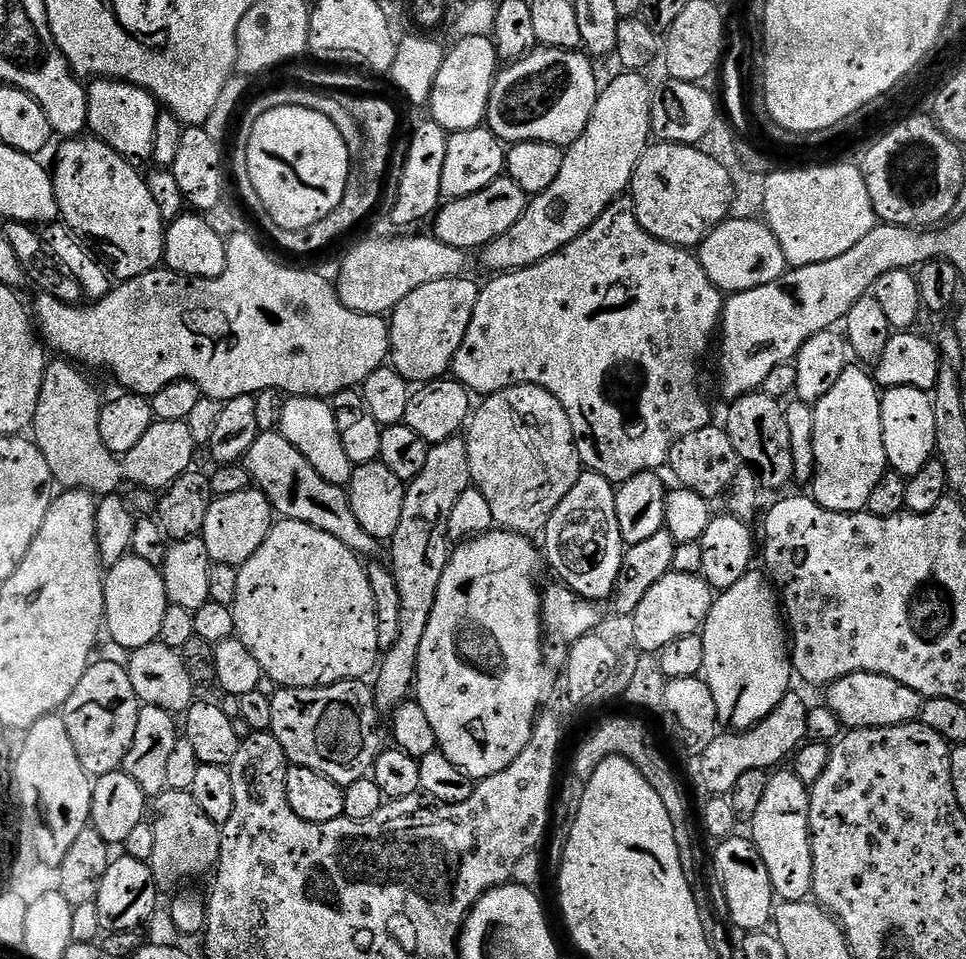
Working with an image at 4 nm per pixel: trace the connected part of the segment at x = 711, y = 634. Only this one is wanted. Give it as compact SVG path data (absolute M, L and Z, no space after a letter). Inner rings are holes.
M750 570L745 576L738 578L738 582L734 582L734 586L723 589L712 601L712 609L704 623L702 635L704 637L704 645L706 646L706 658L704 659L702 679L710 686L710 694L714 694L717 721L719 721L721 725L729 724L729 726L732 727L729 729L732 730L752 728L758 722L762 722L774 711L778 706L778 702L782 702L782 698L789 695L791 688L788 687L791 686L792 680L794 681L792 658L790 655L790 636L786 631L785 621L782 619L782 604L778 599L777 589L774 587L772 581L768 579L767 575L760 570Z

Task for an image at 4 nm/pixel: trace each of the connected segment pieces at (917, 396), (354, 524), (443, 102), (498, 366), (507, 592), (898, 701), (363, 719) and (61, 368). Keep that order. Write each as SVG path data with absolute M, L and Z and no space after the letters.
M902 386L887 389L880 397L882 410L882 442L886 442L886 458L891 471L902 477L913 476L934 458L934 406L931 395L921 388Z
M279 430L261 432L257 436L254 446L244 455L242 461L244 469L250 474L253 485L266 494L266 498L272 503L272 511L277 517L293 520L294 522L306 522L306 526L314 526L318 530L326 530L342 546L346 546L351 552L367 558L372 556L378 548L378 542L362 530L358 518L354 518L354 510L350 506L350 498L347 491L341 485L334 482L326 482L302 453L294 450L290 442Z
M465 36L457 41L445 51L442 70L438 70L438 78L434 78L434 90L426 105L427 111L432 111L429 112L431 120L449 134L474 130L485 123L490 90L498 71L496 47L489 37Z
M631 199L615 200L587 230L578 234L578 238L574 238L574 242L570 242L550 258L529 268L519 268L517 272L493 275L491 279L488 285L485 283L480 289L480 297L474 306L474 318L470 318L470 326L466 330L466 338L462 338L462 346L458 346L458 354L454 354L451 375L459 380L469 393L480 392L481 397L492 396L495 392L519 384L536 384L554 394L554 398L562 402L570 418L580 463L587 471L602 474L616 486L634 478L634 474L656 472L660 467L663 469L667 465L674 442L678 442L686 434L694 434L694 430L702 430L713 423L712 412L704 401L703 390L700 389L700 359L707 354L711 344L713 347L714 337L724 315L725 293L721 292L714 282L710 282L706 270L702 270L699 259L689 249L655 240L638 222L636 208L632 205Z
M493 530L483 532L480 536L473 536L471 540L463 541L460 548L451 553L448 558L448 565L442 574L442 582L438 582L438 594L434 598L434 610L430 610L430 623L426 625L426 634L422 634L422 646L418 650L416 659L416 683L414 685L415 703L422 706L426 718L430 721L430 727L434 730L436 747L458 770L472 777L473 781L479 782L490 778L499 772L505 772L526 750L526 746L532 737L533 724L538 713L541 711L543 700L547 698L548 691L552 688L552 672L544 665L544 640L546 633L544 622L541 616L541 585L536 585L536 575L542 568L542 552L539 547L532 545L533 541L524 536L521 532L506 532Z
M855 672L844 676L841 680L827 685L828 700L826 707L840 719L845 729L853 728L885 728L895 724L911 724L919 717L922 698L910 686L902 686L902 682L894 682L894 678L886 678L869 672Z
M343 680L321 688L281 688L271 693L270 729L278 738L289 765L314 770L330 782L347 786L365 779L371 773L381 751L376 733L376 697L364 680Z
M56 358L45 367L42 394L31 423L36 428L34 442L46 458L46 466L50 466L53 481L61 489L83 488L85 492L112 494L122 482L123 461L106 450L102 442L98 429L102 399L87 375L87 371L63 358Z

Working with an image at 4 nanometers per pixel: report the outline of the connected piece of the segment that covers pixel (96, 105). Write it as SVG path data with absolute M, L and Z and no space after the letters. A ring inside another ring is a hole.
M96 78L87 85L88 127L95 139L106 142L122 158L133 162L151 161L154 150L154 126L158 126L161 105L146 89L126 80Z

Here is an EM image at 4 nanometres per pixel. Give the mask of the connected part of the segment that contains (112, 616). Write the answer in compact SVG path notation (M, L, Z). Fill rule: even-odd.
M129 554L105 571L103 627L118 647L135 650L157 643L168 606L164 573L157 565Z

